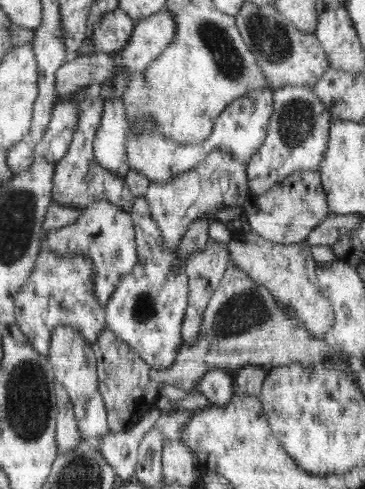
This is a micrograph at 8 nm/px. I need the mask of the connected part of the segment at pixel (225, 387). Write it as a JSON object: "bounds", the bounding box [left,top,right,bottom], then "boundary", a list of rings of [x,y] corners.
{"bounds":[199,369,237,407],"boundary":[[[222,369],[208,371],[202,377],[199,391],[210,401],[211,406],[220,407],[230,402],[237,393],[234,377],[230,377],[230,374]]]}

